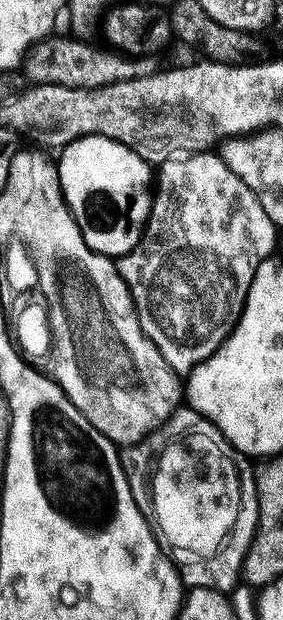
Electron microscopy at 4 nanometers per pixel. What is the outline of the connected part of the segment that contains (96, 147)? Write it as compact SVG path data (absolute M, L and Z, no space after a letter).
M99 136L79 138L78 141L63 147L59 154L60 190L64 194L65 204L72 210L74 220L82 232L83 245L96 254L107 254L113 260L119 259L121 254L129 254L141 242L141 235L152 212L153 195L150 193L150 183L154 174L153 171L148 171L151 170L149 163L141 160L121 142Z

